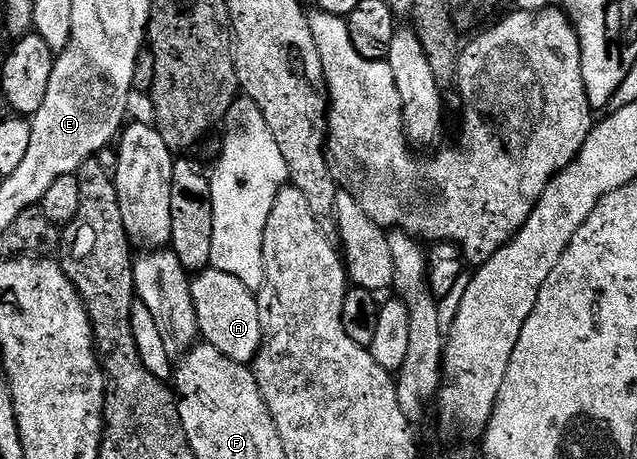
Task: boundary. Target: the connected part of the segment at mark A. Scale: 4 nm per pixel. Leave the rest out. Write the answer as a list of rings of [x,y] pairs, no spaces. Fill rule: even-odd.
[[[208,266],[194,277],[191,293],[199,319],[211,331],[210,343],[239,364],[250,365],[265,343],[263,312],[256,293],[241,278],[223,272],[218,266]]]

